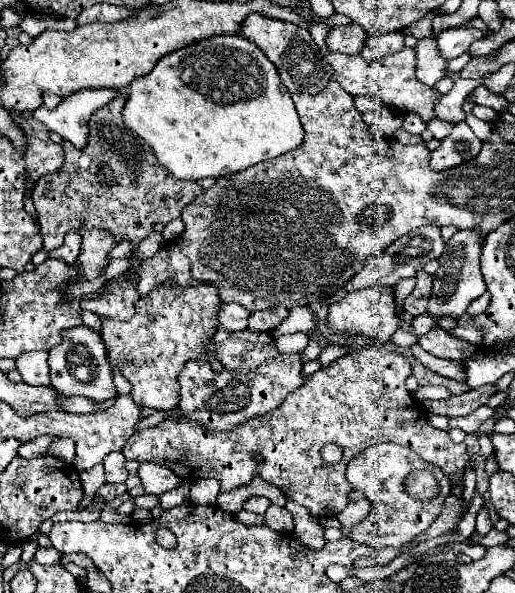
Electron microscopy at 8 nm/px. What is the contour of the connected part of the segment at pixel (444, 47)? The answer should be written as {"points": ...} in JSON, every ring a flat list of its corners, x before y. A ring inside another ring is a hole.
{"points":[[466,21,466,23,460,25,460,27,446,29,446,31,438,33,436,43,438,43,440,53,442,53,446,59,454,59,454,57,462,55,464,51,468,51,468,47,470,47,474,41,480,41,480,39,484,39,484,37,486,37,486,33,478,31,476,27,470,27,470,21]]}

